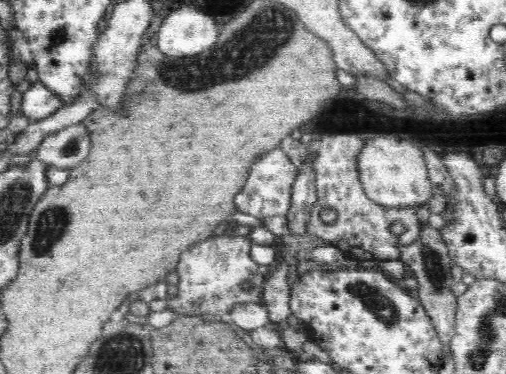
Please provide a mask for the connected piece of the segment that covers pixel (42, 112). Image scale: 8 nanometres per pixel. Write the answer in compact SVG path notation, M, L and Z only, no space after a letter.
M35 82L23 94L20 114L31 121L42 120L47 116L52 116L62 107L60 96L56 96L44 84Z

